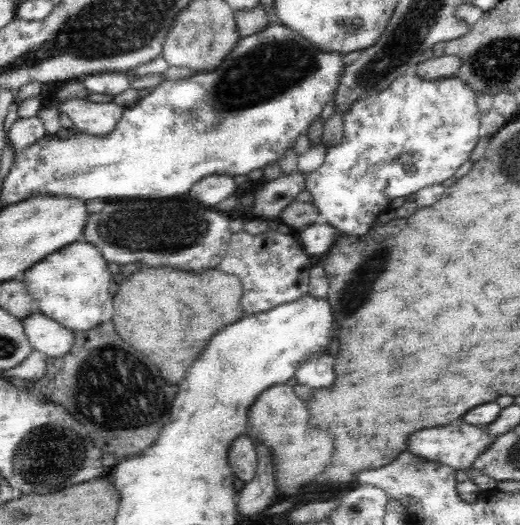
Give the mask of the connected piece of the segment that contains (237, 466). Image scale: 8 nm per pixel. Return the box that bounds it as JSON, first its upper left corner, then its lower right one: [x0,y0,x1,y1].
[227,434,258,482]

